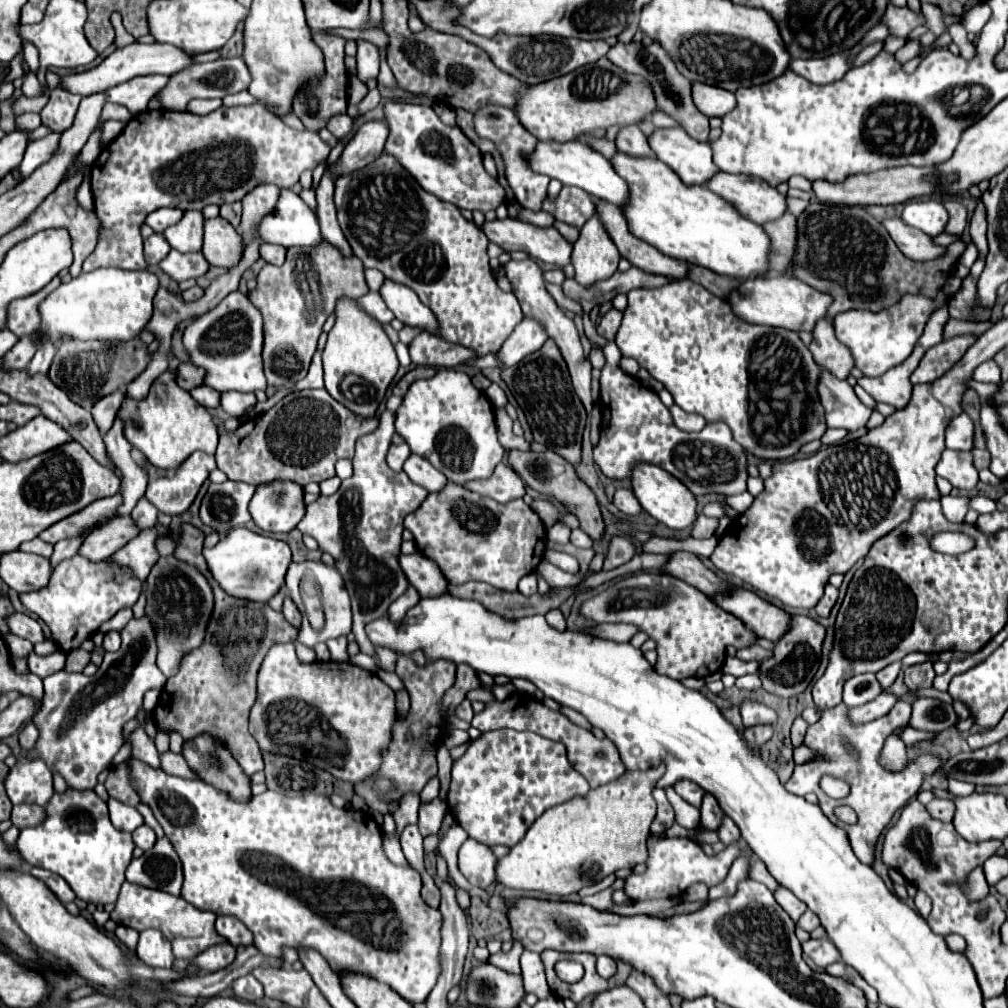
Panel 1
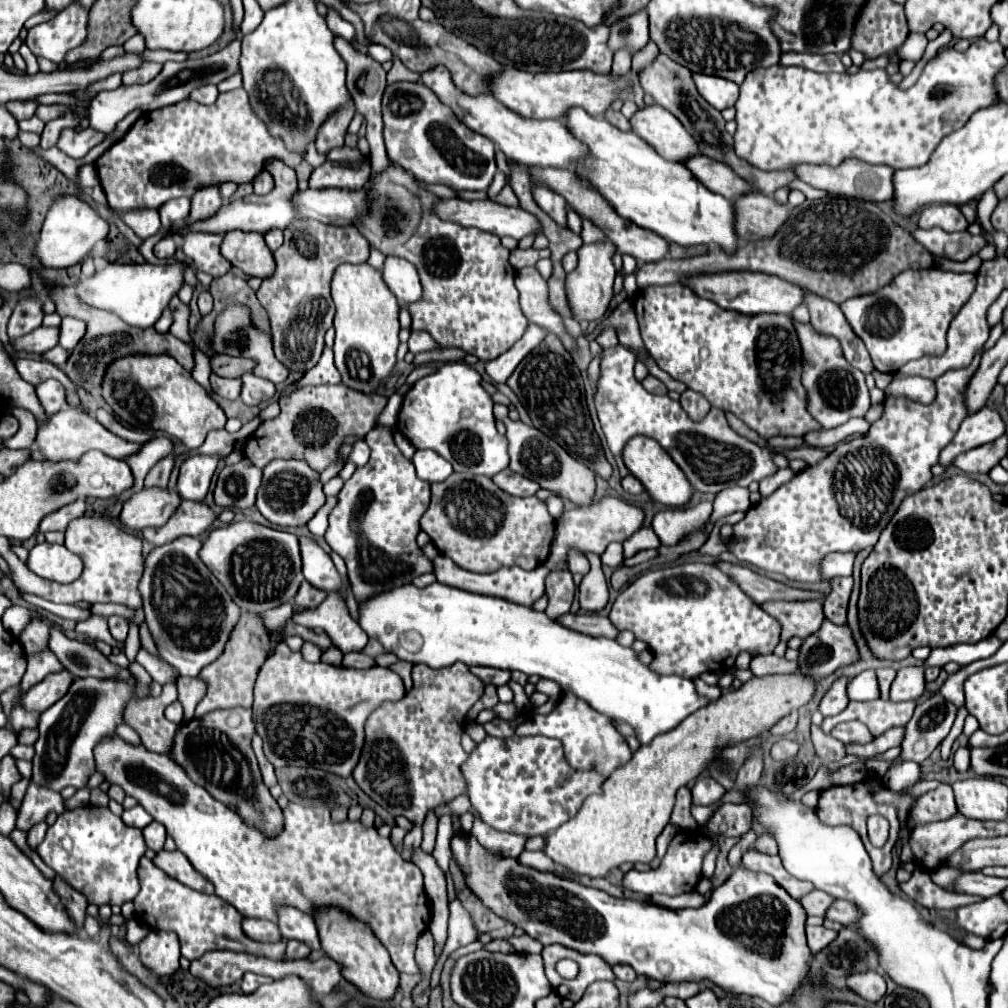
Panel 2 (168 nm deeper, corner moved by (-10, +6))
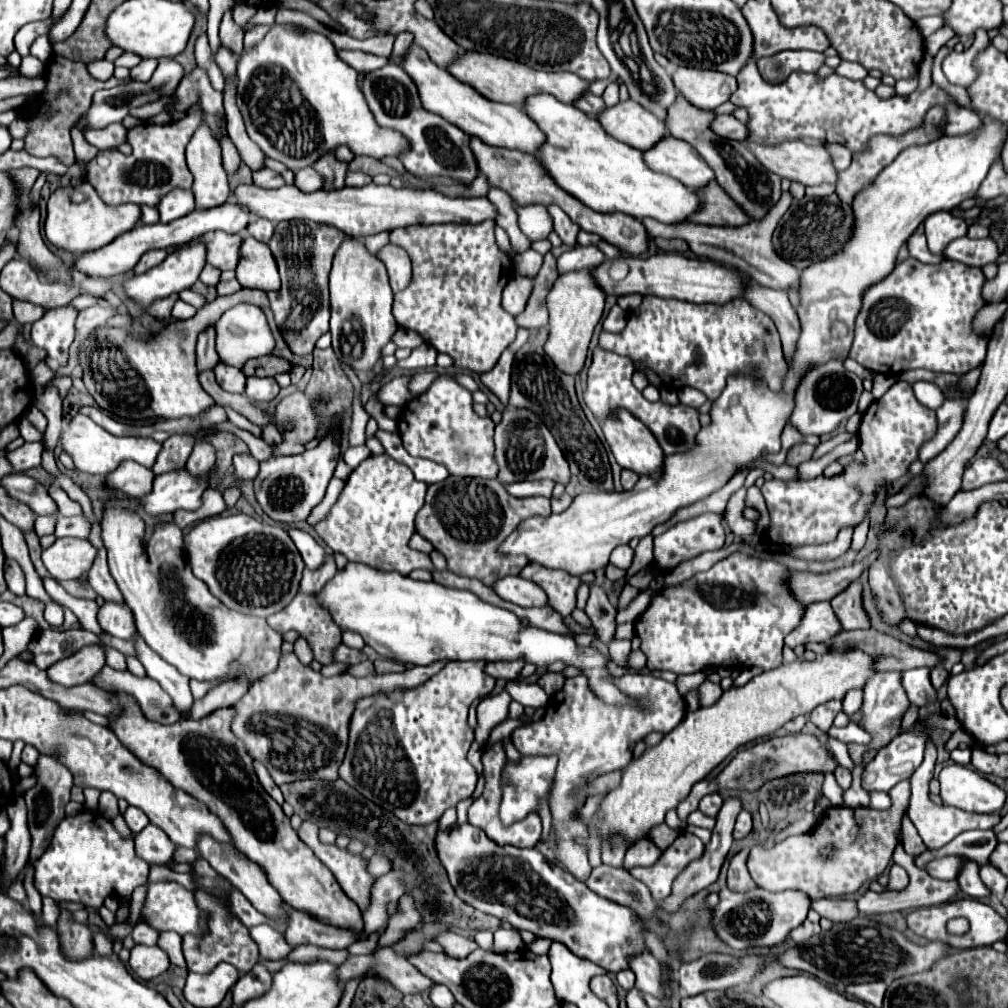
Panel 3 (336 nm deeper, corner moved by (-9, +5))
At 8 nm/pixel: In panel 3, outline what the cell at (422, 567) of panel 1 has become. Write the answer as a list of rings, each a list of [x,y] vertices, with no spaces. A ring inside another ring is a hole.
[[[502,577],[494,583],[494,591],[510,603],[516,603],[520,607],[546,607],[548,597],[542,587],[538,587],[532,581],[526,581],[522,577]]]

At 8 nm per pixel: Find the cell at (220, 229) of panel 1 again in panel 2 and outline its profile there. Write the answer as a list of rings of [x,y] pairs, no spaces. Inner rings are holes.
[[[231,230],[223,234],[221,254],[243,274],[267,278],[275,270],[275,260],[265,240],[257,232]]]

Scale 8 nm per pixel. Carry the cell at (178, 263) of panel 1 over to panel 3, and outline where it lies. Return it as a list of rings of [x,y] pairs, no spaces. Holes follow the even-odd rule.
[[[214,231],[208,237],[208,263],[218,267],[220,271],[226,269],[236,269],[238,257],[240,257],[240,245],[242,245],[242,235],[230,235],[230,233],[218,233]]]

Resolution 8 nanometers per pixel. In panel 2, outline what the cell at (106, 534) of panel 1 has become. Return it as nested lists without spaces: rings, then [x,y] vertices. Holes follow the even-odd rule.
[[[143,488],[137,492],[121,510],[119,522],[127,526],[131,532],[141,532],[145,528],[163,526],[171,514],[181,504],[181,498],[175,490],[159,490],[159,488]]]

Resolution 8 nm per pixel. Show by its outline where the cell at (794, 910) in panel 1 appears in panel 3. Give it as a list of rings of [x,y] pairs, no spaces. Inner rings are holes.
[[[816,899],[812,909],[820,913],[820,917],[830,919],[832,923],[850,921],[858,915],[858,907],[854,899]]]

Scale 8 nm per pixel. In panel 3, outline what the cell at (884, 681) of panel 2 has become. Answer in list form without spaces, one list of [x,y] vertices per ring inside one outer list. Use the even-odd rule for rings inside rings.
[[[890,671],[890,673],[874,673],[868,681],[870,685],[864,687],[864,701],[862,701],[862,721],[858,721],[858,725],[862,729],[866,729],[872,737],[872,741],[868,745],[858,745],[858,743],[848,743],[848,753],[852,757],[852,761],[856,765],[860,765],[864,761],[864,755],[868,751],[878,751],[884,745],[888,745],[896,735],[904,733],[902,729],[902,717],[910,705],[906,691],[902,689],[902,675],[898,671]]]

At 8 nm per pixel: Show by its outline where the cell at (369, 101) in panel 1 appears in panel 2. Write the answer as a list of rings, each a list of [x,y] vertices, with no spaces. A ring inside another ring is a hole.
[[[393,58],[393,68],[387,72],[387,84],[399,82],[399,80],[411,80],[411,82],[415,82],[415,80],[419,80],[419,74],[409,72],[407,68],[403,68],[403,64],[401,64],[399,58]]]

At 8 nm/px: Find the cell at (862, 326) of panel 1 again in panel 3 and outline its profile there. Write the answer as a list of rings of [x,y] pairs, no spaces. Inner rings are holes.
[[[908,257],[906,261],[898,263],[896,269],[886,279],[882,279],[878,285],[872,285],[864,293],[862,311],[860,311],[860,315],[856,319],[856,337],[854,337],[854,343],[852,343],[852,349],[850,349],[850,359],[858,361],[866,369],[872,369],[872,371],[884,373],[884,375],[900,375],[902,371],[908,371],[908,369],[928,369],[928,371],[936,371],[936,373],[956,373],[956,375],[968,373],[970,369],[978,367],[984,361],[984,357],[986,357],[986,345],[988,345],[988,341],[984,337],[978,337],[972,331],[972,319],[974,319],[976,311],[984,305],[984,299],[982,299],[982,285],[984,283],[986,283],[984,273],[978,267],[968,267],[968,265],[962,265],[962,263],[952,261],[952,259],[944,259],[938,265],[928,265],[928,263],[920,263],[920,261],[912,259],[912,257]]]

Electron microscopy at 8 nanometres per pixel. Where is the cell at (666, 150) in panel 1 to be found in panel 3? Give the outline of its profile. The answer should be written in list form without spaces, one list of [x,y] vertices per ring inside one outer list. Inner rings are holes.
[[[620,101],[614,107],[606,107],[606,113],[596,119],[614,139],[640,151],[650,149],[666,135],[666,125],[634,101]]]

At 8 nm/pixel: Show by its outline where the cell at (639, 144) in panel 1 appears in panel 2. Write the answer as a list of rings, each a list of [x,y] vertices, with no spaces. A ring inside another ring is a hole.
[[[607,110],[605,114],[605,120],[609,120],[613,126],[617,126],[619,130],[623,132],[631,132],[631,122],[621,114],[621,112],[613,112],[613,110]]]

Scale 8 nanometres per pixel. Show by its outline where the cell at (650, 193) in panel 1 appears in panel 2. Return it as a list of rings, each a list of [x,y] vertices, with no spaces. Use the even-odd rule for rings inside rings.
[[[571,108],[565,118],[567,128],[575,138],[585,142],[591,158],[577,166],[577,172],[611,202],[619,216],[647,228],[661,238],[679,246],[717,244],[725,254],[737,250],[735,210],[733,202],[705,188],[695,176],[679,162],[669,162],[651,148],[643,138],[633,132],[621,132],[605,118],[587,116],[581,108]]]

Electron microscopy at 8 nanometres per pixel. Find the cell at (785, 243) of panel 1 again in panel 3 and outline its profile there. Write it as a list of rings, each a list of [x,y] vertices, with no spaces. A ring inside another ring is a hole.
[[[710,181],[706,189],[694,193],[702,201],[702,209],[698,209],[698,213],[694,213],[690,221],[702,225],[722,225],[722,227],[738,227],[748,223],[746,213],[726,195],[726,191],[716,181]]]

